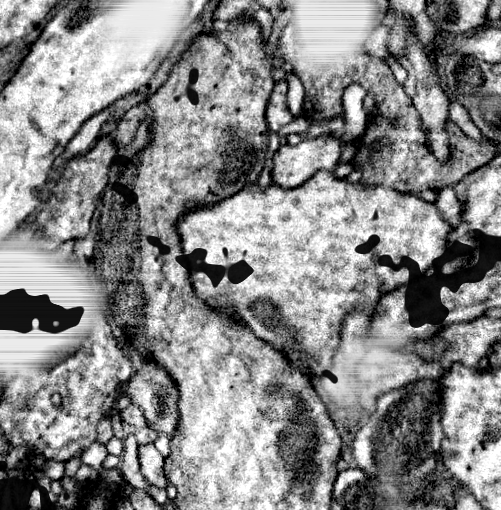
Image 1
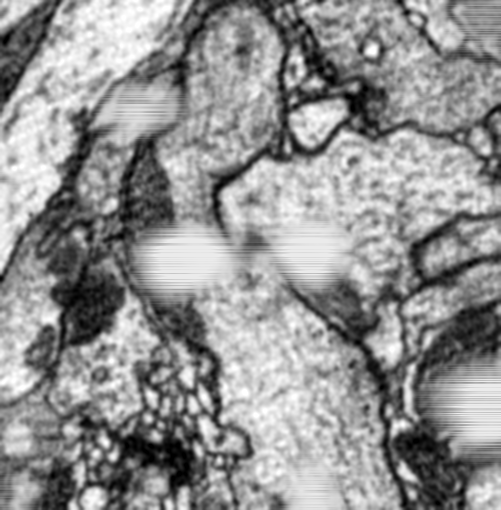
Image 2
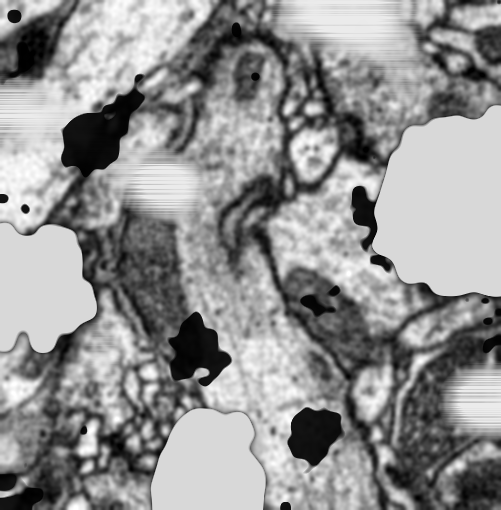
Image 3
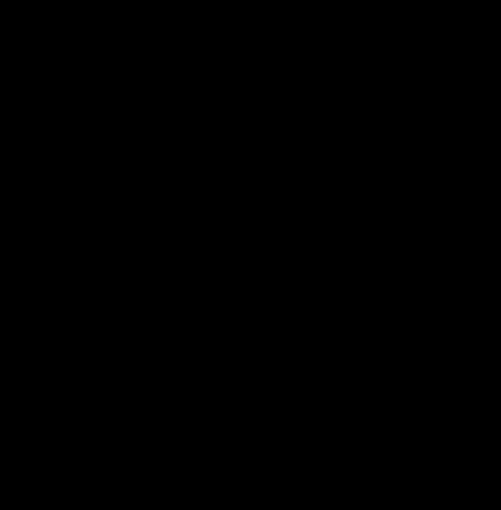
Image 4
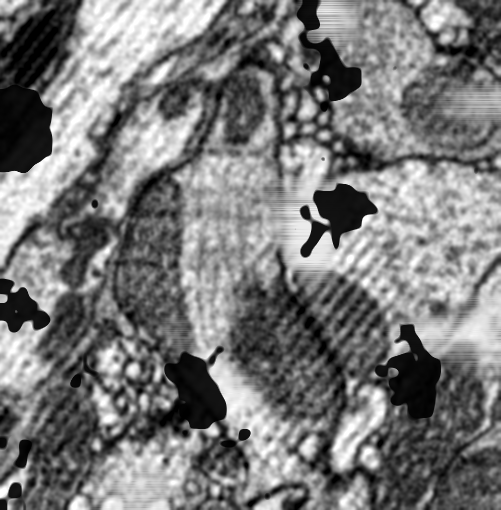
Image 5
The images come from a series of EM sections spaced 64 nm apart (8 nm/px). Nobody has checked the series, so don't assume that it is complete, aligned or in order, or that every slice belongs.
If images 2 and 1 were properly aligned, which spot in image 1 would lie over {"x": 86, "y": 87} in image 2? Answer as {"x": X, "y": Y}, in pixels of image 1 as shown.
{"x": 69, "y": 111}

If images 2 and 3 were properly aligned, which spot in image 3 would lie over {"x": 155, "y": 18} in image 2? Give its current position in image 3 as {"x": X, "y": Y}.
{"x": 161, "y": 34}

